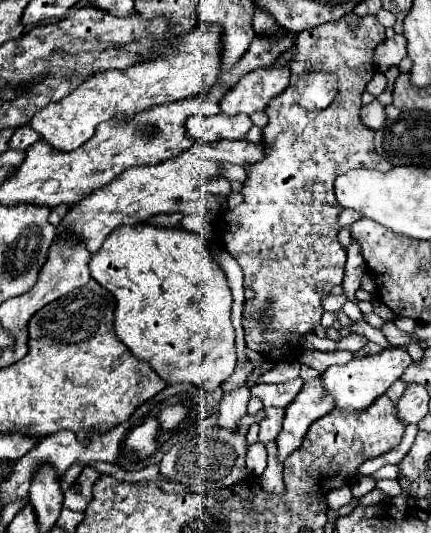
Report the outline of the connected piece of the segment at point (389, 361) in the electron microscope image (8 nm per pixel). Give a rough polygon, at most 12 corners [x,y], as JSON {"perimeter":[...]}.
{"perimeter":[[401,347],[333,365],[323,383],[339,409],[365,409],[411,365]]}

